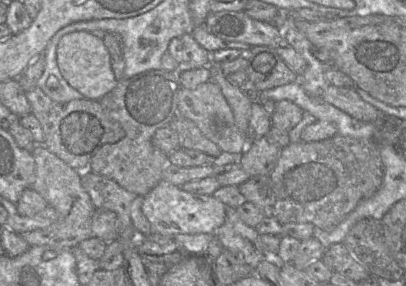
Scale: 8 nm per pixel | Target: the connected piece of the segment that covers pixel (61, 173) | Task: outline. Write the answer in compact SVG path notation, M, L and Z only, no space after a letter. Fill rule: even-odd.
M36 145L31 152L35 160L35 180L31 188L38 192L58 214L58 221L45 229L38 229L19 234L30 246L48 245L60 249L79 248L79 244L92 237L92 216L96 211L89 194L81 184L81 172L71 168L63 160L50 152L44 145Z

